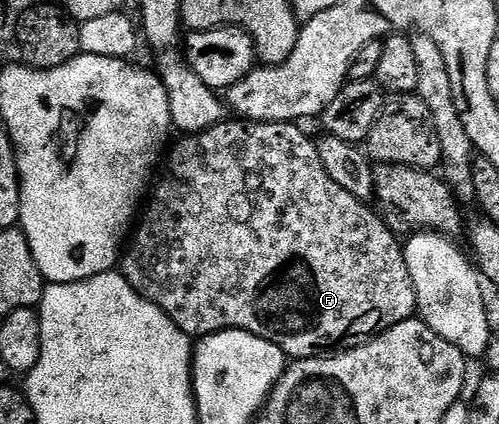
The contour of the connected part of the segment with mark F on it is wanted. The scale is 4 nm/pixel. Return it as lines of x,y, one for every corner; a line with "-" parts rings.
223,121
207,131
186,135
169,148
170,171
163,173
162,180
161,175
157,180
158,188
156,183
154,196
153,191
149,196
150,204
149,199
145,204
142,224
140,219
120,259
120,274
129,281
132,289
164,309
164,313
168,313
168,317
172,317
172,321
176,321
176,325
188,336
205,337
217,331
247,331
264,341
272,341
272,345
279,347
291,360
316,359
348,351
373,339
375,335
383,335
392,329
392,325
400,325
400,321
415,318
418,302
399,236
390,230
373,206
352,197
348,189
340,189
340,185
336,185
336,181
324,173
317,142
313,138
310,140
298,123
230,122

